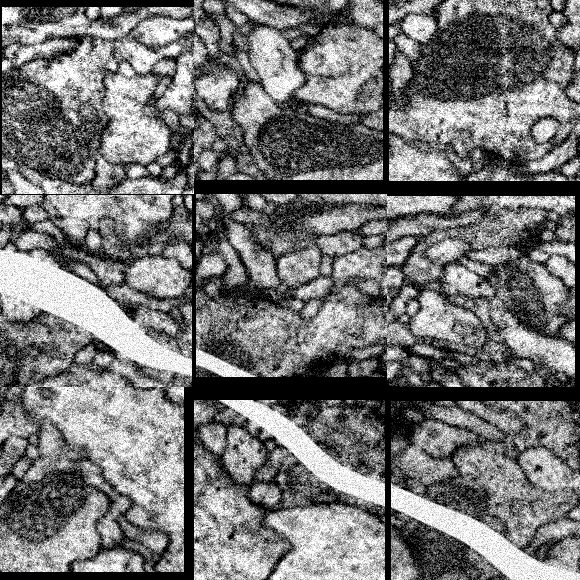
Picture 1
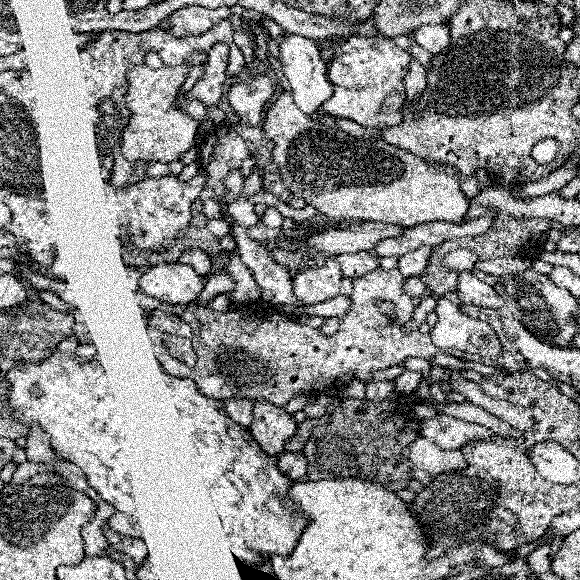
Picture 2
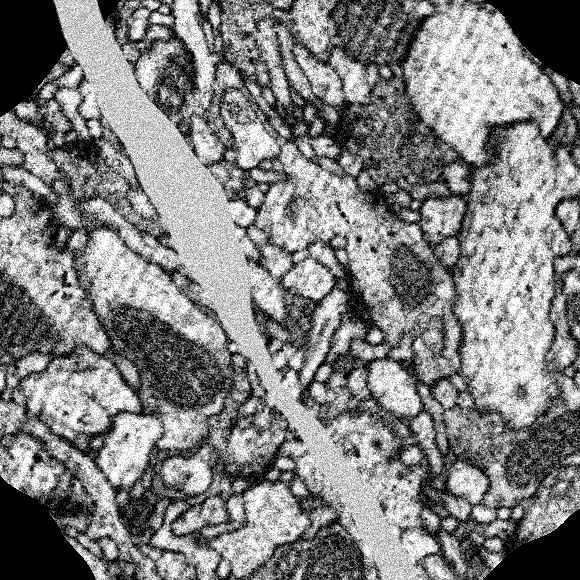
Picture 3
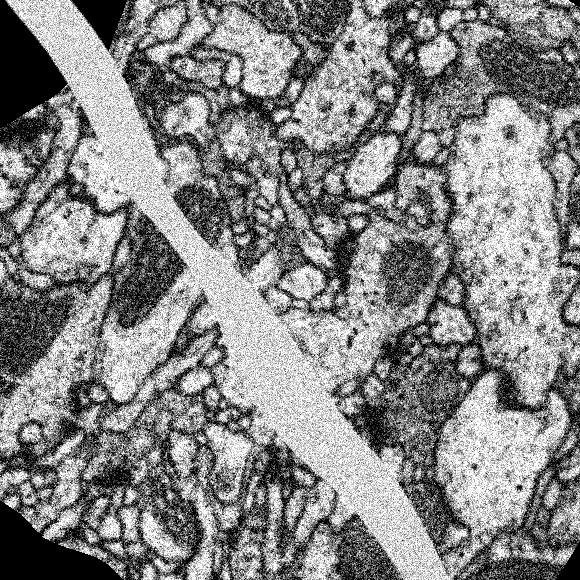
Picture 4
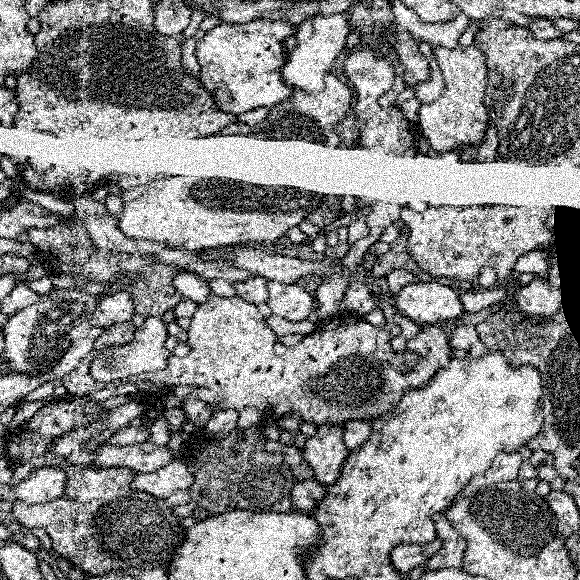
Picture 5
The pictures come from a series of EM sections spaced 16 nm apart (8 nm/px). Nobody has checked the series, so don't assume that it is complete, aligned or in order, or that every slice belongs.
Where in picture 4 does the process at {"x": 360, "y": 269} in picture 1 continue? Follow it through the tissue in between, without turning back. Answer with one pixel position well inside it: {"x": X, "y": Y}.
{"x": 391, "y": 270}

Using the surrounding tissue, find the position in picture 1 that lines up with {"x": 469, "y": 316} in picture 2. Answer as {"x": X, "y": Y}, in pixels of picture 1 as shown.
{"x": 454, "y": 305}

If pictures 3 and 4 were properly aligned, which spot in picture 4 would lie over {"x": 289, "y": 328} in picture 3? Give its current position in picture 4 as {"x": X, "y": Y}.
{"x": 277, "y": 244}

